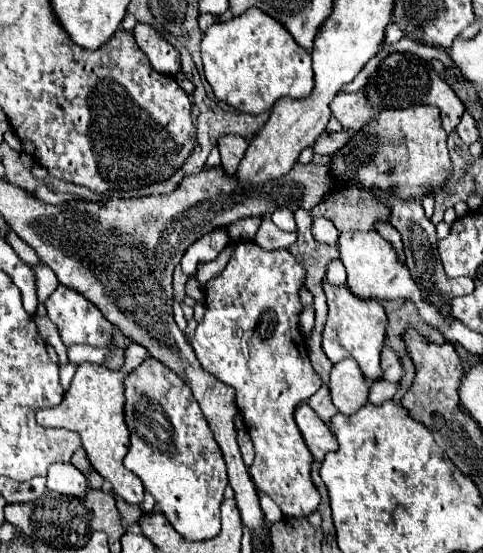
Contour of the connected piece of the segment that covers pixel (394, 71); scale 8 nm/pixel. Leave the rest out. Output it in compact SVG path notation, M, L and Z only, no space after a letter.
M393 53L381 61L381 67L367 79L365 93L371 105L379 109L399 109L399 107L411 107L411 105L435 105L441 109L443 129L445 133L453 133L459 125L459 119L465 111L461 99L455 95L455 91L439 77L439 73L433 69L433 65L417 55L403 55Z

